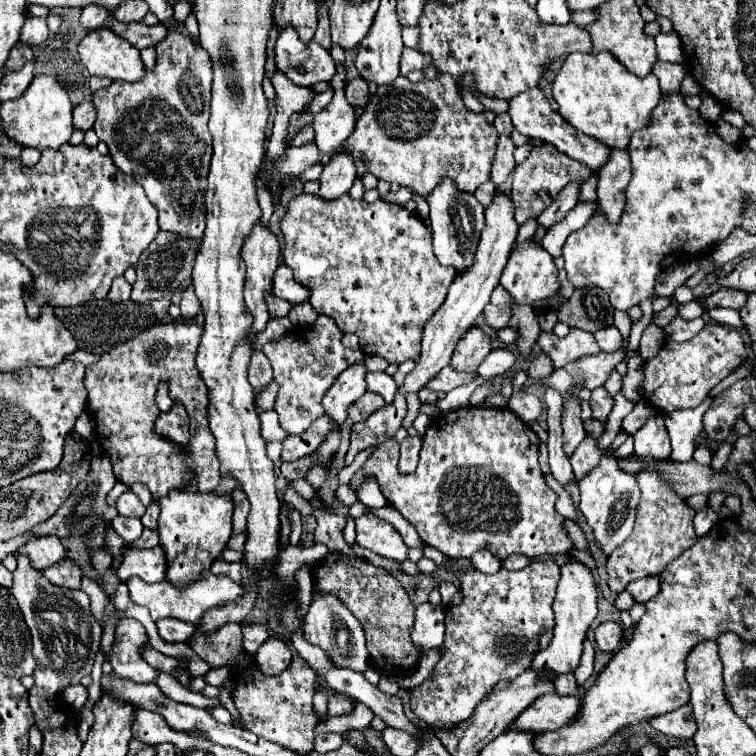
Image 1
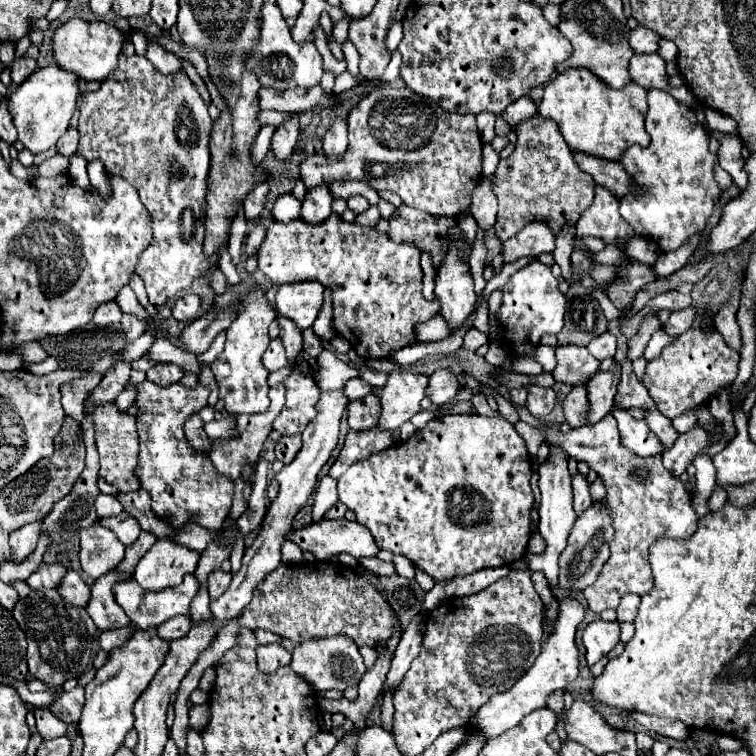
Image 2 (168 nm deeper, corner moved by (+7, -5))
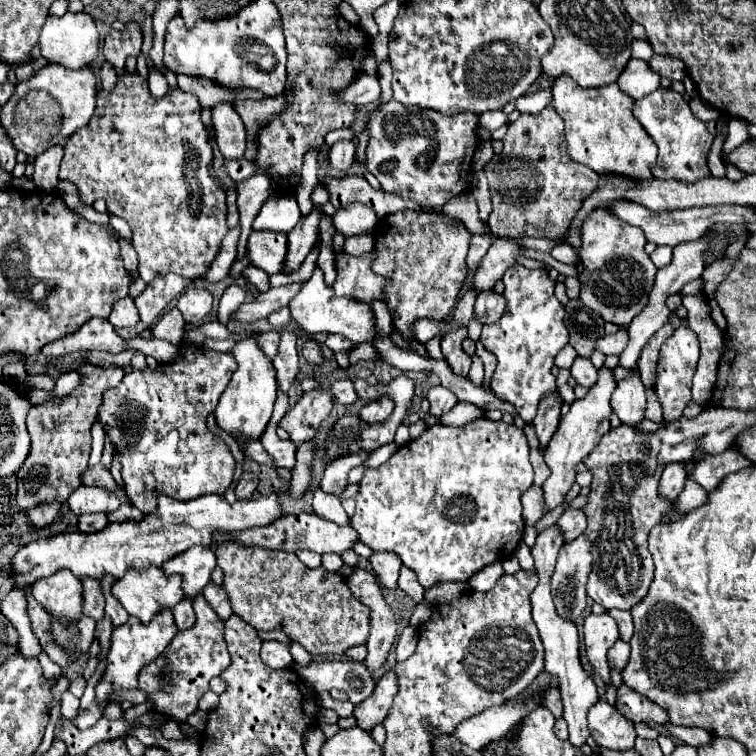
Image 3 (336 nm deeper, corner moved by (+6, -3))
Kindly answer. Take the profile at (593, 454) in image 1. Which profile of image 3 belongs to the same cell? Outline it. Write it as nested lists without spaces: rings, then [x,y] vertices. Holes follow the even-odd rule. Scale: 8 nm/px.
[[[567,508],[563,512],[563,516],[557,520],[557,524],[561,526],[563,534],[565,534],[565,542],[575,540],[581,532],[585,532],[587,526],[587,516],[583,514],[583,508]]]

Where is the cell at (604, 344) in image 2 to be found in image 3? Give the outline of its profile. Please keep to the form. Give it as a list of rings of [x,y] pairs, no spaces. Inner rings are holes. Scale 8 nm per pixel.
[[[621,328],[617,334],[599,338],[599,344],[595,344],[595,350],[603,352],[603,354],[617,354],[619,356],[623,352],[625,344],[627,344],[627,332]]]

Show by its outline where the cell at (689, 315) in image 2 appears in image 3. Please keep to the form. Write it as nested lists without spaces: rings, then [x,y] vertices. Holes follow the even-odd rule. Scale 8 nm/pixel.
[[[667,322],[661,330],[657,330],[651,336],[651,340],[641,350],[639,370],[641,370],[641,380],[643,380],[645,386],[653,386],[653,382],[655,382],[655,364],[657,364],[657,358],[659,358],[659,348],[673,332],[675,332],[675,326],[671,322]]]

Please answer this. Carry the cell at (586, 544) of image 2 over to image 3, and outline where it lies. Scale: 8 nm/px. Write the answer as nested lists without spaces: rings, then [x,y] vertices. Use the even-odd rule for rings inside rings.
[[[581,534],[575,542],[563,544],[557,556],[557,568],[551,578],[551,594],[557,612],[567,620],[577,620],[585,606],[587,594],[585,584],[591,572],[591,544]]]

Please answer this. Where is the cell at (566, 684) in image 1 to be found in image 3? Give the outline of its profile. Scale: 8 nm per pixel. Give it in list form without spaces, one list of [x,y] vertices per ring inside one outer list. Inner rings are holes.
[[[549,688],[545,692],[545,706],[553,712],[555,718],[561,718],[563,714],[563,700],[561,700],[561,694],[559,694],[559,688]]]

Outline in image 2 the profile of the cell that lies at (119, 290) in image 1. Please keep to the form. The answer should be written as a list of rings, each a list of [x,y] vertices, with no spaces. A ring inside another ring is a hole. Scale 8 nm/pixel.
[[[106,302],[106,304],[102,304],[102,306],[94,312],[92,324],[94,324],[95,328],[102,329],[111,324],[118,324],[121,318],[122,312],[120,312],[118,304],[116,304],[116,302]]]

